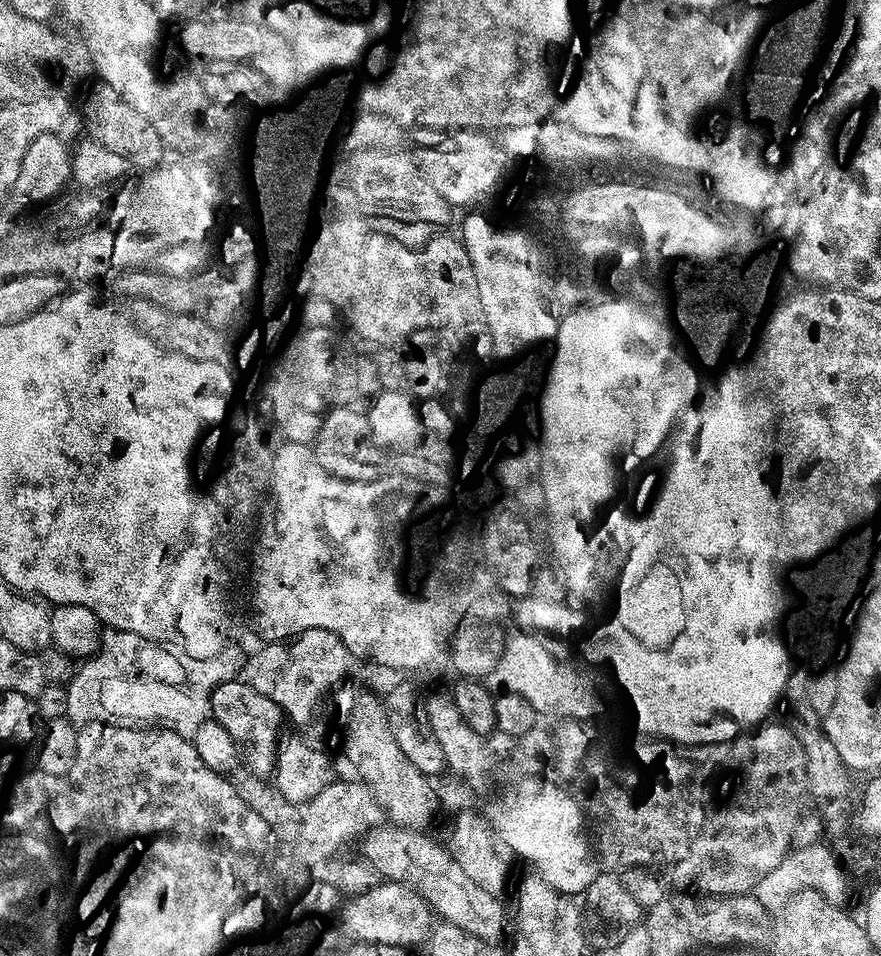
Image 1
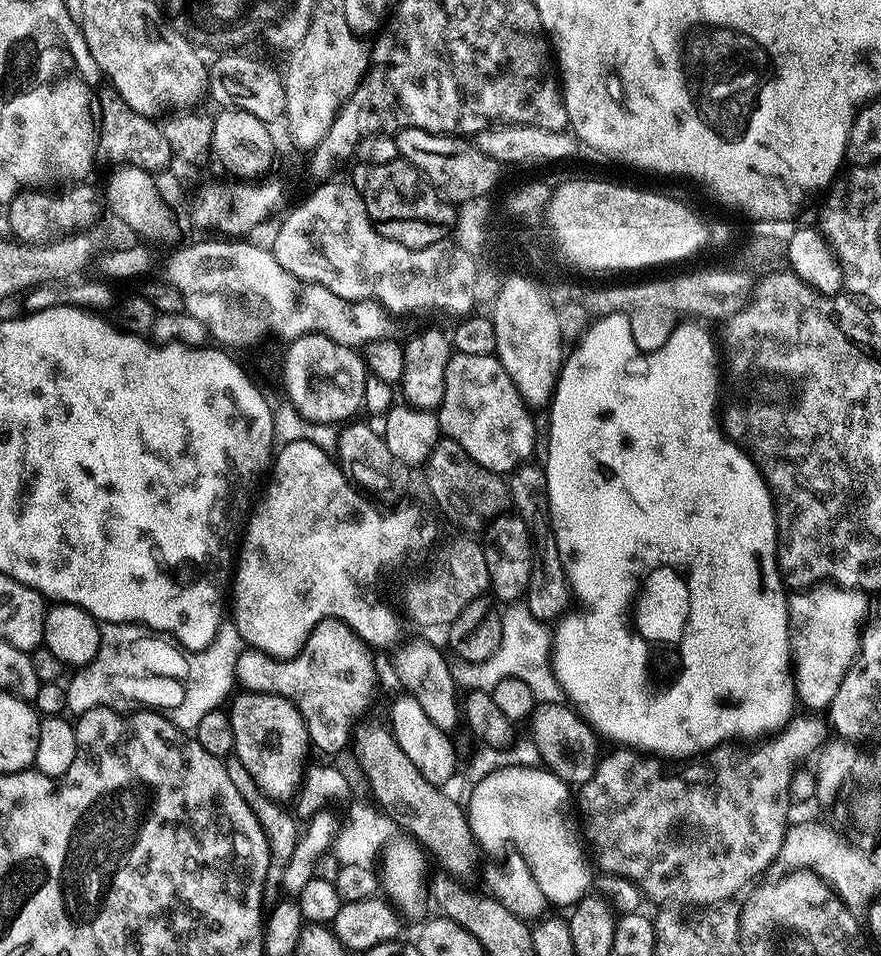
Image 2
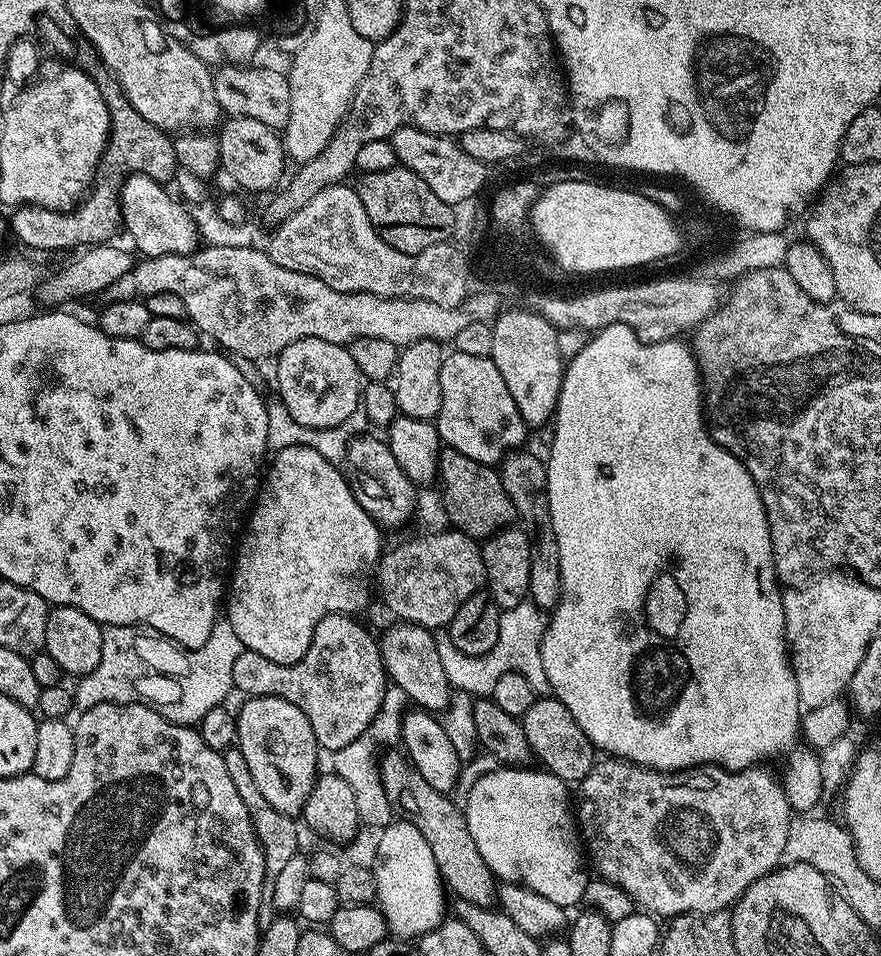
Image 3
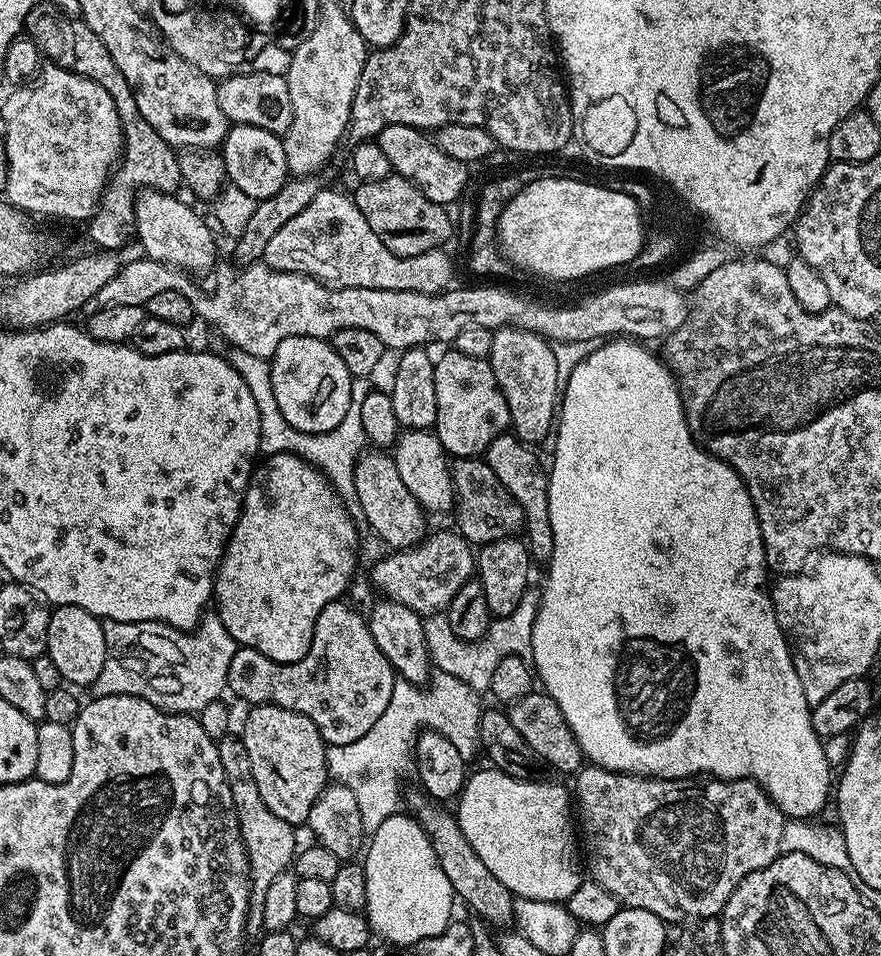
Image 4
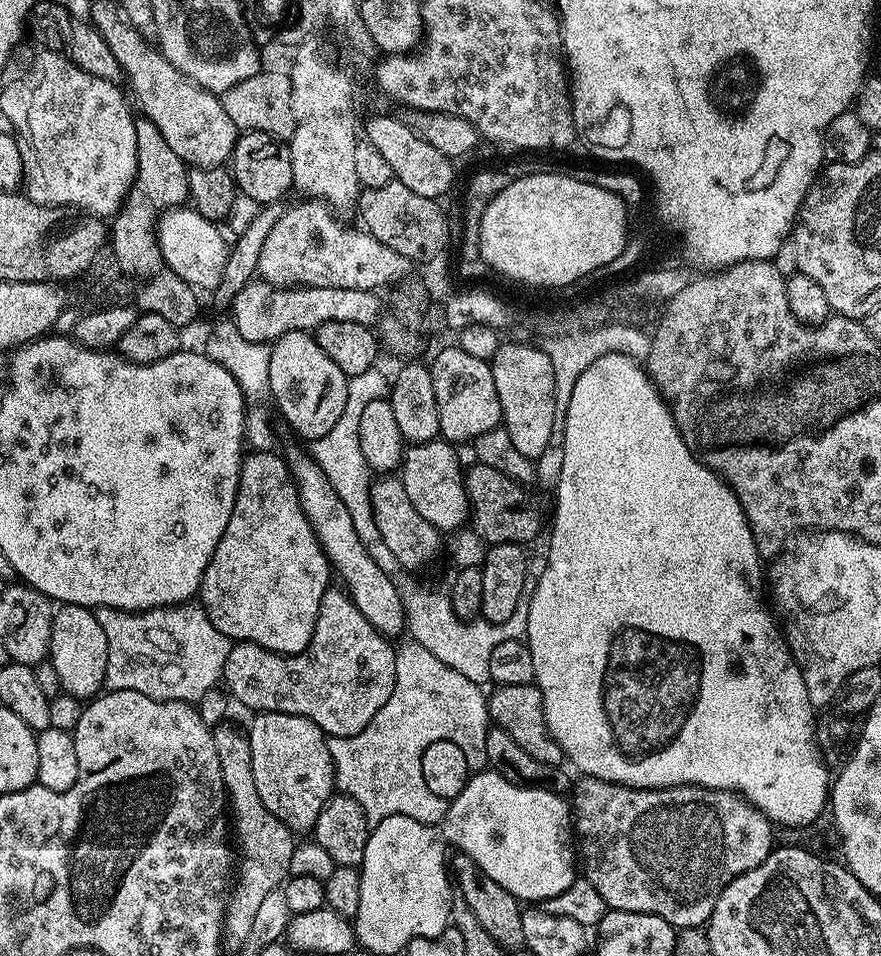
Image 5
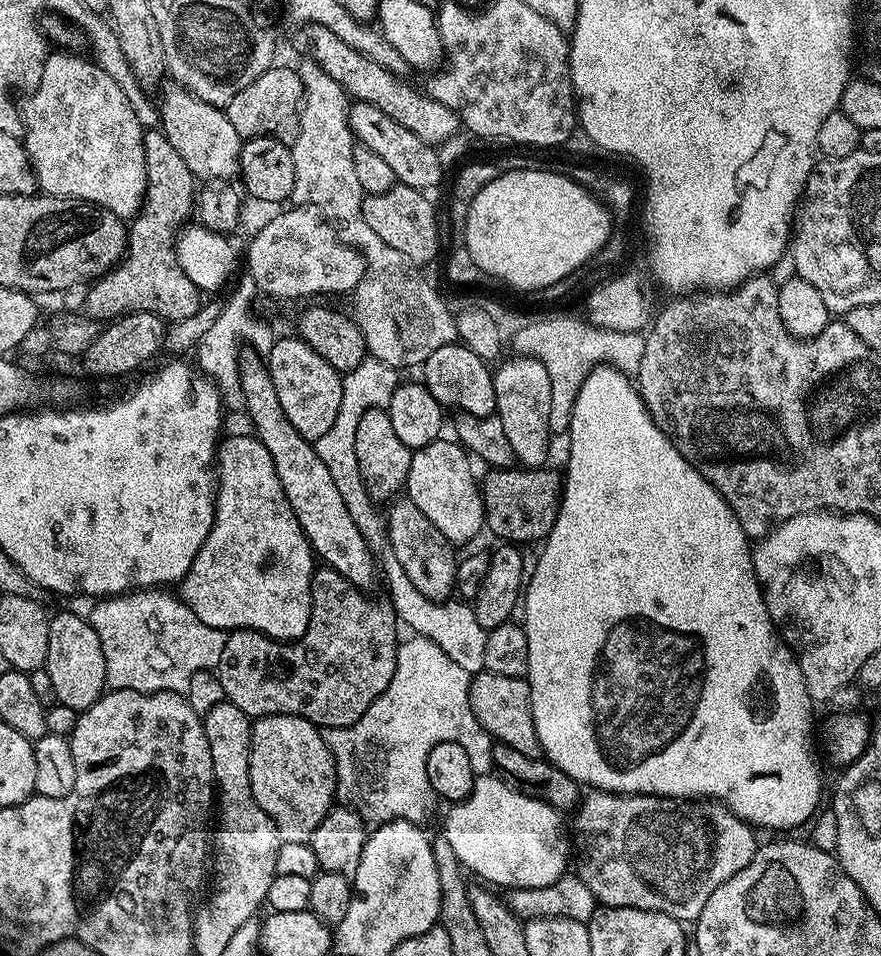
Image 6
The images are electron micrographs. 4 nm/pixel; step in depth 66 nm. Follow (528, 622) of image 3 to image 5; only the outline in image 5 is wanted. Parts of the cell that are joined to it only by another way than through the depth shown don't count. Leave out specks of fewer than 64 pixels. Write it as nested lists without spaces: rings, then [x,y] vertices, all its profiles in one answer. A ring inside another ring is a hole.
[[[528,573],[522,586],[522,595],[518,598],[517,609],[503,624],[490,623],[483,618],[473,621],[462,620],[454,613],[453,607],[450,608],[450,612],[404,612],[405,625],[408,634],[411,634],[409,637],[442,660],[446,666],[450,666],[476,684],[483,685],[489,681],[490,657],[498,643],[521,640],[527,635],[530,602],[534,590],[537,589],[538,580],[539,577],[535,573]]]

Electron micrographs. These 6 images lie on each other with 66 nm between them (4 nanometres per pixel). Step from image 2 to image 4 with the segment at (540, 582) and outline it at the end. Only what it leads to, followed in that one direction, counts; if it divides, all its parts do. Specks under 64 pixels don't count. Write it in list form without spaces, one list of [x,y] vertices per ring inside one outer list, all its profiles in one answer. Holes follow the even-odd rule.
[[[505,434],[494,438],[482,459],[498,474],[498,482],[510,490],[512,497],[522,506],[524,514],[523,531],[528,532],[526,543],[533,561],[547,562],[552,558],[554,550],[554,530],[550,526],[550,498],[548,497],[549,469],[536,457],[537,449],[526,445],[514,434]]]

